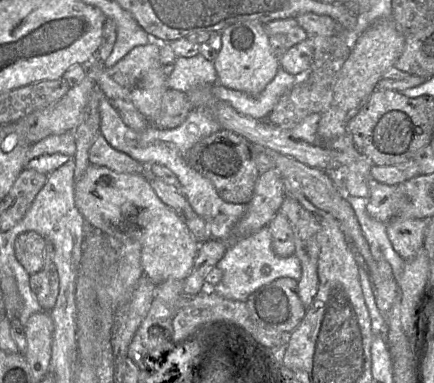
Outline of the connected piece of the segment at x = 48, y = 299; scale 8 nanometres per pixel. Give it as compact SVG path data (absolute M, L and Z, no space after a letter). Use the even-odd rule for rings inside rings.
M51 242L45 244L45 265L43 269L31 275L30 285L38 303L47 311L51 311L59 294L58 269L53 259L54 248Z

